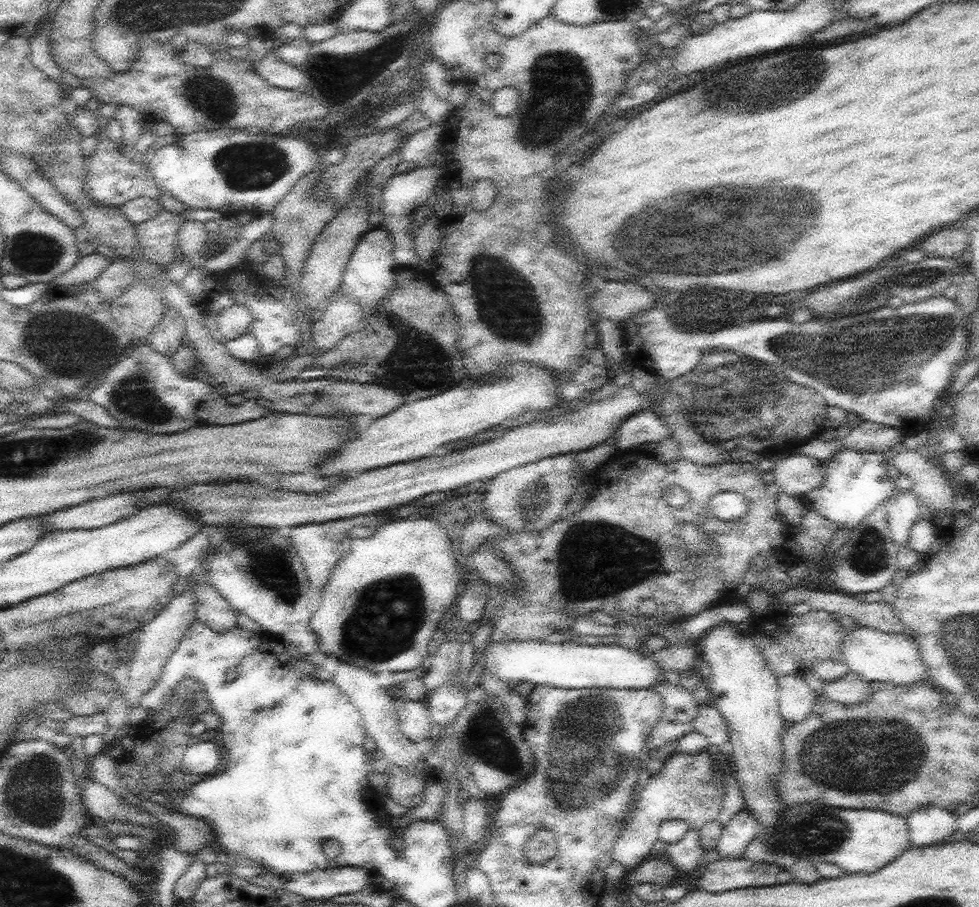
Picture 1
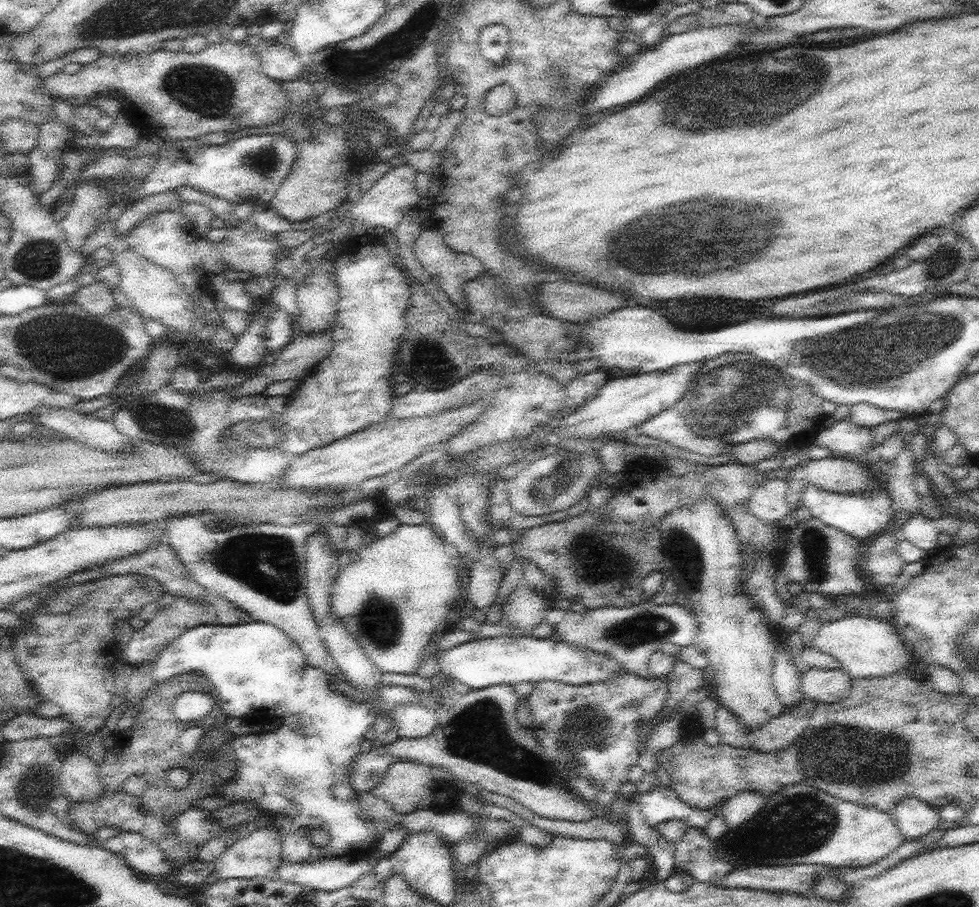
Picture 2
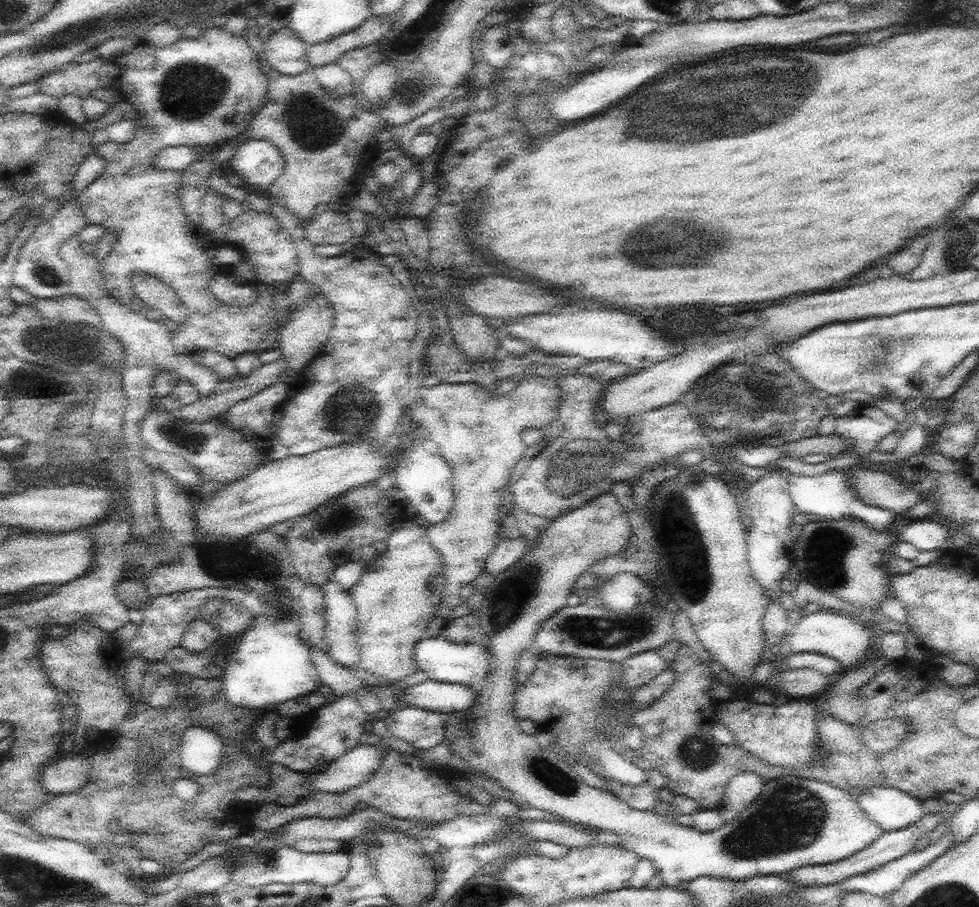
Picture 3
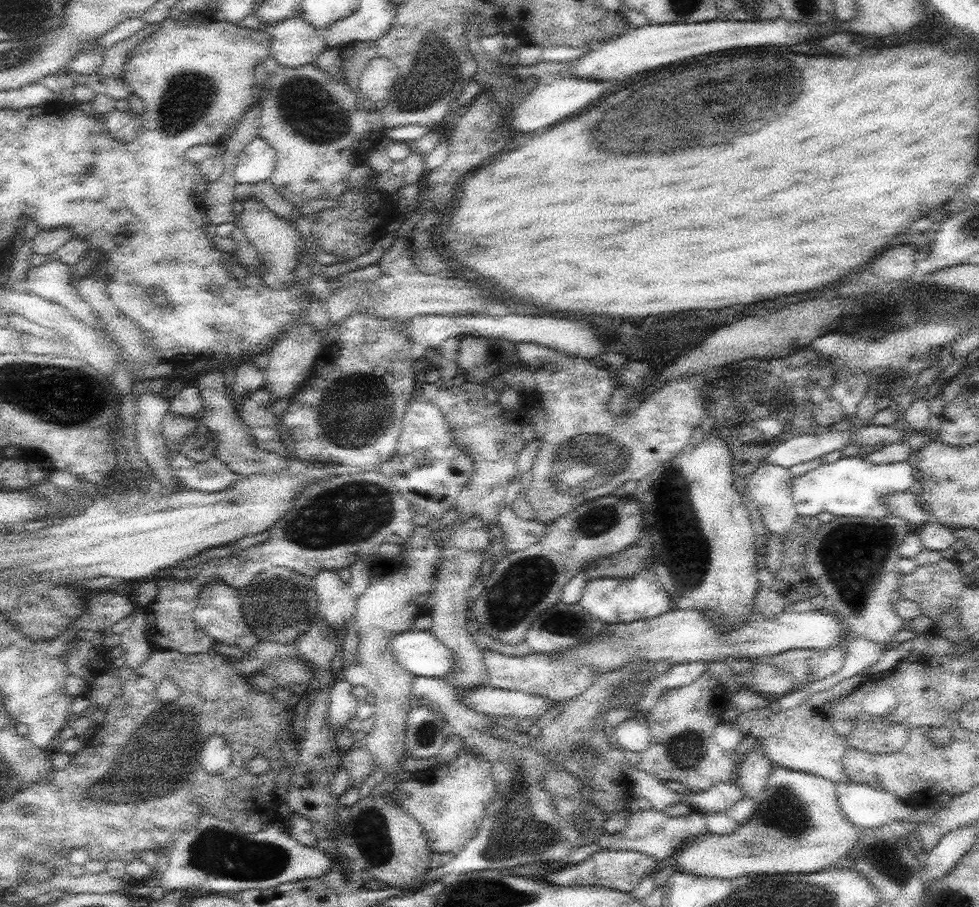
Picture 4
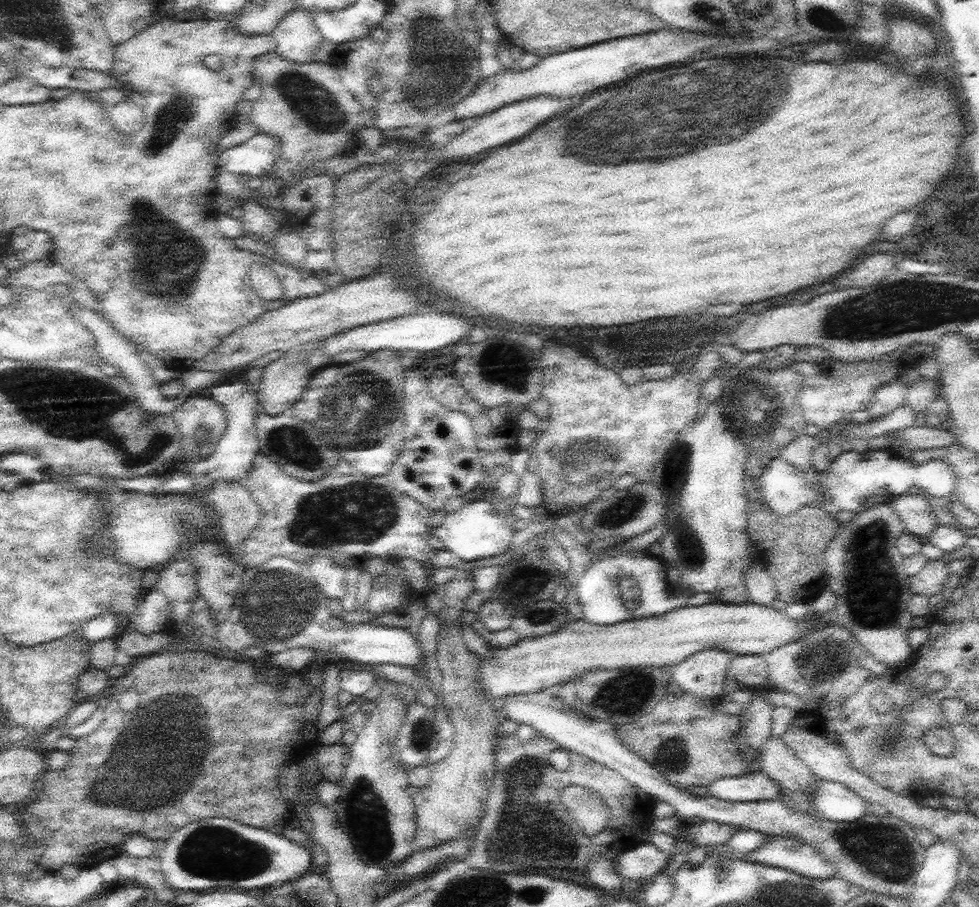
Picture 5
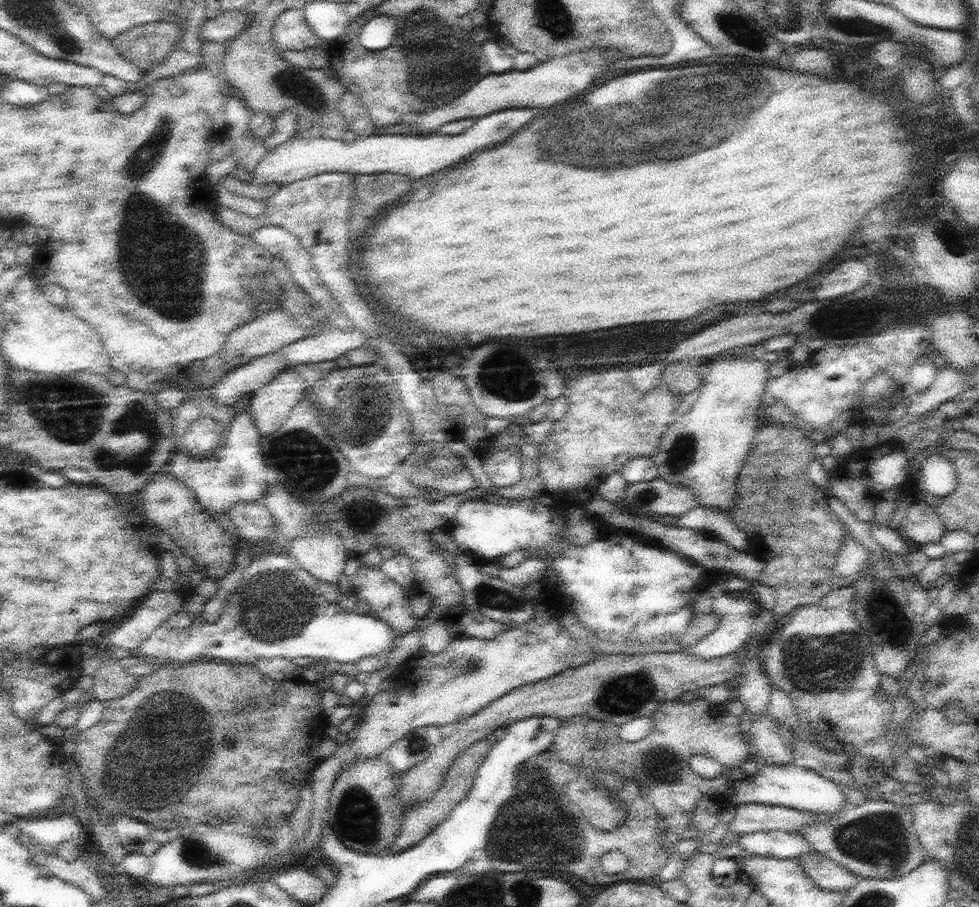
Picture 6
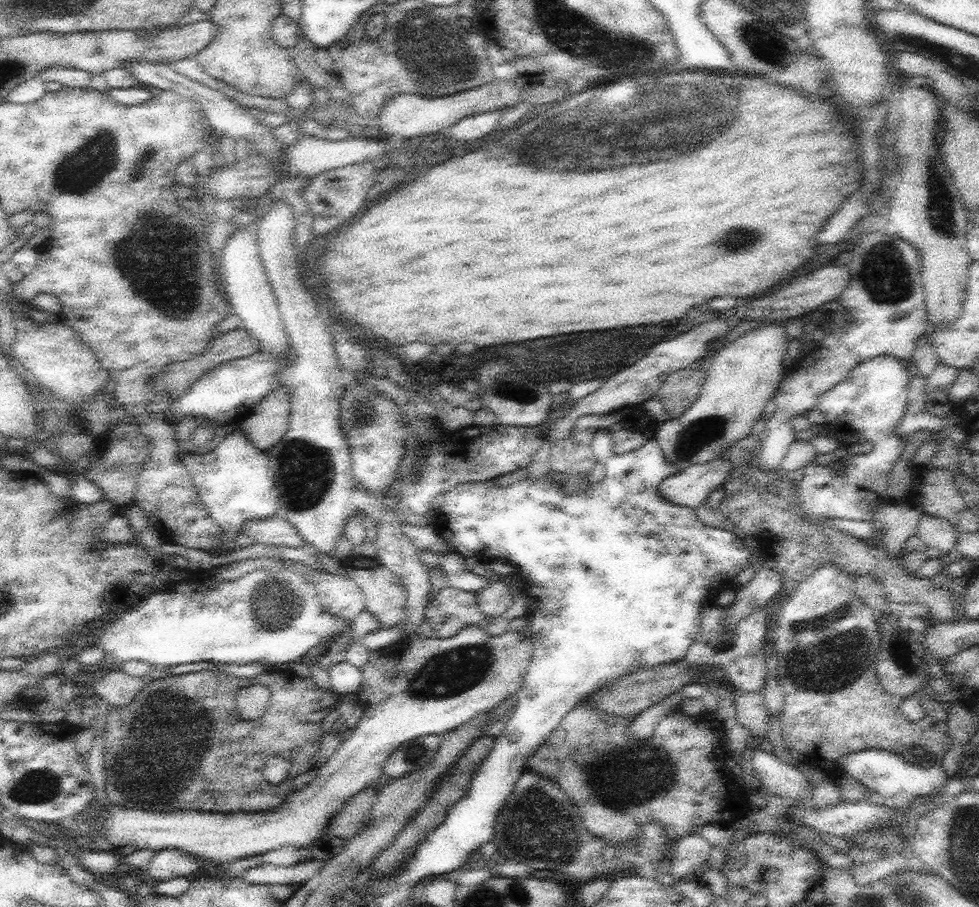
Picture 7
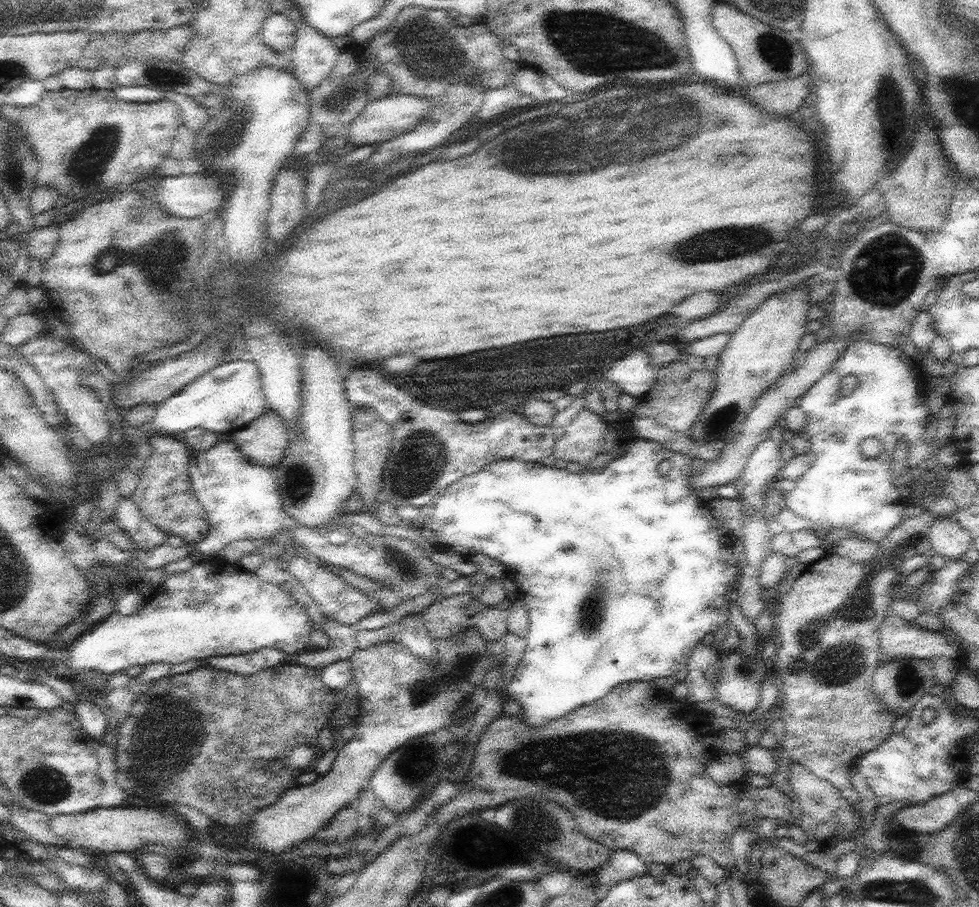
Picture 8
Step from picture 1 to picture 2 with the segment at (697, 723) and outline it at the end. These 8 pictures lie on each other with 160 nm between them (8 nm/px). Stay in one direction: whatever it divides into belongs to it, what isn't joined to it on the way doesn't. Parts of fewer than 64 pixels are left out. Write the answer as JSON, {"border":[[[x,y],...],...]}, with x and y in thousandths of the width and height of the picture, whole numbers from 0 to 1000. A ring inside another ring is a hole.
{"border":[[[821,772],[813,779],[801,783],[797,791],[787,793],[782,799],[776,799],[776,804],[762,804],[762,800],[758,799],[754,795],[752,788],[747,787],[746,783],[740,778],[734,778],[731,785],[731,802],[733,810],[737,815],[736,818],[744,820],[751,825],[768,825],[768,827],[774,827],[774,829],[795,829],[795,827],[803,827],[807,825],[807,820],[811,820],[814,814],[819,811],[823,805],[823,800],[827,798],[829,786],[834,782],[835,772]]]}

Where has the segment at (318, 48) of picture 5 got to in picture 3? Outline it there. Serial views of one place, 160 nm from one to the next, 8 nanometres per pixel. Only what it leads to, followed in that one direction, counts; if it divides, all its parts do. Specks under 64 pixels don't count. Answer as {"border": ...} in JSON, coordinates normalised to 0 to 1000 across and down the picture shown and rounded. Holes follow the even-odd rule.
{"border":[[[295,30],[271,40],[271,74],[296,84],[308,82],[316,75],[315,49]]]}

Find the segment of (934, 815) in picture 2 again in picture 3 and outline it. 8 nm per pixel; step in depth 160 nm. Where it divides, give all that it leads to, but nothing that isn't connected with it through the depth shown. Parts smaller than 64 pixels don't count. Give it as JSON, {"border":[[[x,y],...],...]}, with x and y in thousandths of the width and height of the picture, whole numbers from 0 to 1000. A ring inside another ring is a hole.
{"border":[[[894,867],[873,879],[878,891],[901,915],[917,916],[944,901],[942,883],[924,871]]]}

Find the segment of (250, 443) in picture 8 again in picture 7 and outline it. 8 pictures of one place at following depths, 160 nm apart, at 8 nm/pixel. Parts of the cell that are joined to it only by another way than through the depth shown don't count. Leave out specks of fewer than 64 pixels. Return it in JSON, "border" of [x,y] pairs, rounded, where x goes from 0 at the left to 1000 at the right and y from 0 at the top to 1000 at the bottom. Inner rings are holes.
{"border":[[[294,423],[282,426],[245,465],[245,472],[264,496],[273,498],[292,479],[296,460],[297,427]]]}

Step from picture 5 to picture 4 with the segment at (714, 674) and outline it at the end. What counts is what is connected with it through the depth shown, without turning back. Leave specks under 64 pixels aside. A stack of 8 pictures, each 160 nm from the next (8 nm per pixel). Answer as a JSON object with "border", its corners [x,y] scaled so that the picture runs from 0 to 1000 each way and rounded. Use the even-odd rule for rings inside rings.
{"border":[[[711,729],[699,732],[692,732],[682,738],[678,743],[670,742],[664,756],[660,759],[658,770],[654,776],[654,785],[656,787],[664,786],[668,777],[674,771],[674,765],[682,760],[697,759],[704,756],[707,752],[715,749],[717,743],[723,739],[725,730]]]}

